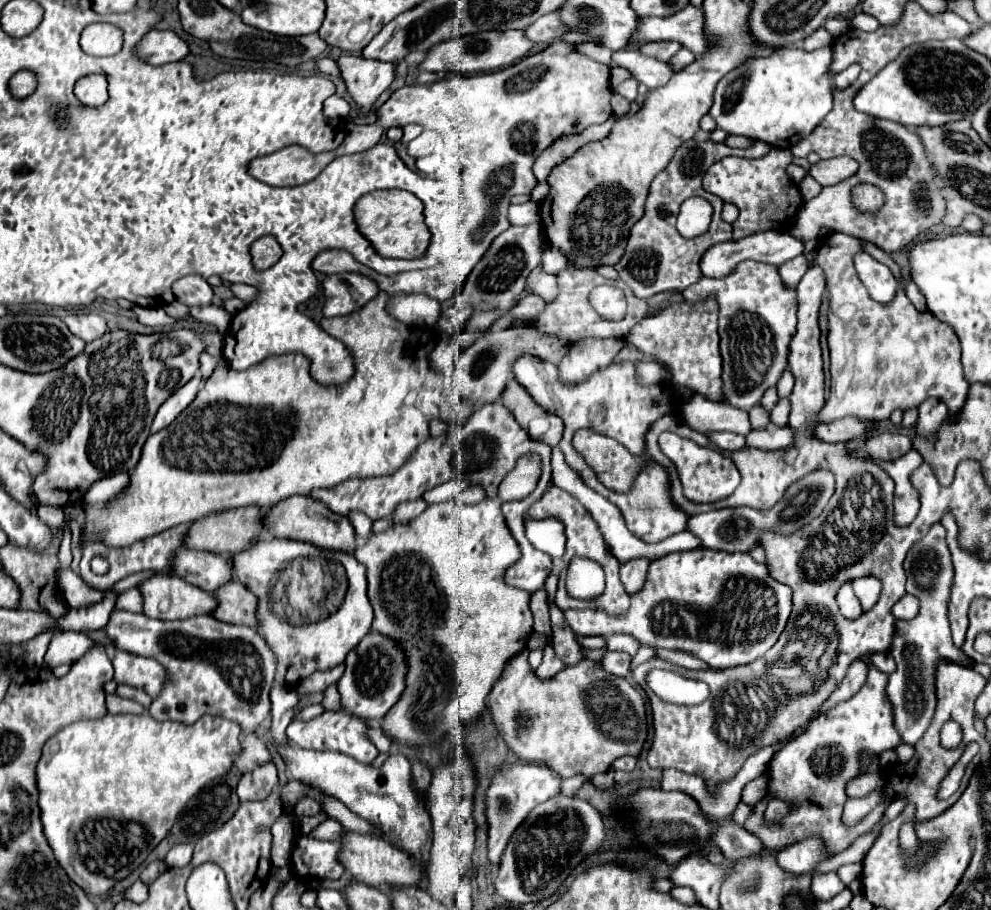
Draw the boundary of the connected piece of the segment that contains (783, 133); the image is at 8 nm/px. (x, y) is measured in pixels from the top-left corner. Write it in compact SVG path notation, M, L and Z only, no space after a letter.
M829 46L813 52L777 48L769 56L749 58L719 80L709 116L717 122L717 128L729 134L741 134L777 148L791 148L830 112L831 86L851 86L861 72L859 64L851 64L845 72L831 76L829 64Z

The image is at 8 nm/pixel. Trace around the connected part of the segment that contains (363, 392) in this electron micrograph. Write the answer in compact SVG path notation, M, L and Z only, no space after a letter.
M379 290L377 298L369 300L361 310L321 320L319 326L329 336L341 340L353 356L353 378L335 386L319 384L309 374L311 360L303 354L297 354L295 358L291 358L291 354L271 356L255 368L241 372L231 370L223 358L223 334L203 332L201 340L207 352L221 358L221 364L217 364L193 404L177 416L171 426L165 426L147 438L141 460L135 470L129 472L129 486L121 496L93 508L93 514L85 514L81 540L99 540L111 548L131 546L159 534L161 530L195 522L211 512L253 504L269 508L287 496L305 496L315 488L335 488L349 478L391 474L397 466L403 466L405 458L409 458L417 444L429 438L431 418L441 418L443 422L461 426L461 422L465 422L473 412L473 406L469 406L461 396L454 375L456 368L445 376L435 374L427 366L427 354L435 346L433 334L427 330L411 330L395 318L389 318L385 312L387 302L387 294Z

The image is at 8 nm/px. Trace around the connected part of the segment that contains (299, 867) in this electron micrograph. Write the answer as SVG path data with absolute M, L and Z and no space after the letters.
M305 834L297 836L297 844L293 846L293 870L301 878L339 880L345 872L337 860L339 848L339 842L319 842Z

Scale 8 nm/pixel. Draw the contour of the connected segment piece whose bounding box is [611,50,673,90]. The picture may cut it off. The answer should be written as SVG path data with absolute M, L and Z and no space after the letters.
M619 50L619 52L613 52L611 60L613 60L615 66L621 66L621 68L629 70L631 76L637 82L645 84L649 90L665 86L669 82L669 78L673 76L673 72L671 72L667 62L643 56L637 50Z

